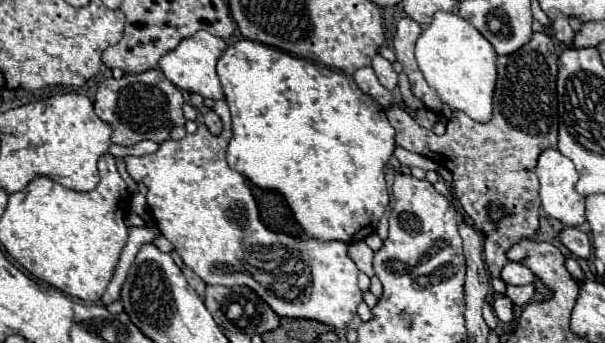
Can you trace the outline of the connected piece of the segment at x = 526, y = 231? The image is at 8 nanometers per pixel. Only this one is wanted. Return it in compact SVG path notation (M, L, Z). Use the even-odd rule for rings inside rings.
M533 34L533 38L519 48L513 54L499 56L497 60L497 88L493 96L493 118L487 124L479 124L471 120L465 112L455 111L452 118L446 124L446 131L443 136L437 136L433 130L427 130L419 126L413 116L401 108L391 106L387 108L387 118L393 124L397 136L397 146L425 155L433 162L447 166L447 170L453 174L455 182L455 196L459 198L463 210L473 220L475 228L485 238L485 266L491 272L491 276L499 276L501 268L509 262L507 250L521 240L529 238L533 240L539 232L539 180L535 176L537 158L545 148L553 148L557 144L557 90L555 90L555 76L557 76L557 46L547 34ZM487 204L501 204L507 214L501 220L493 220L487 216Z

